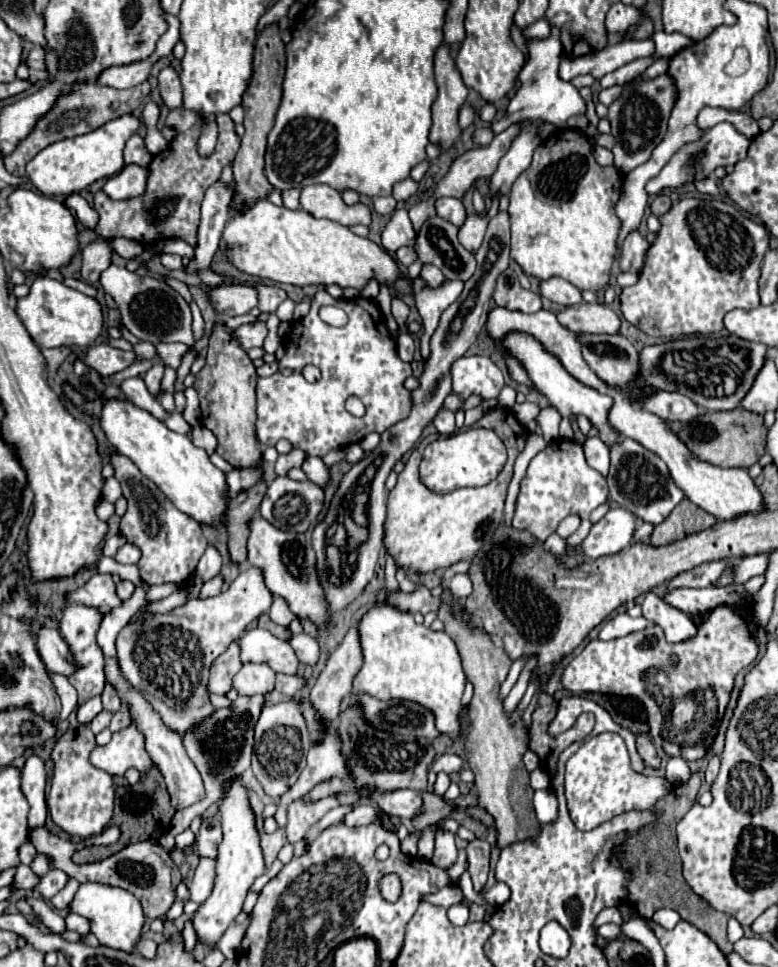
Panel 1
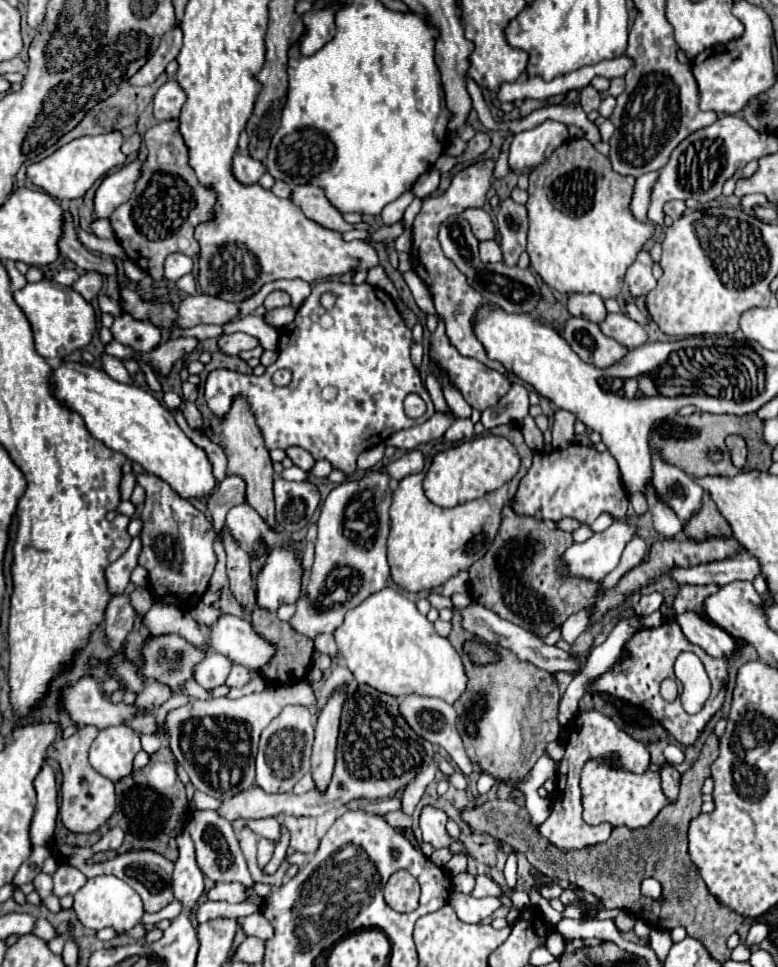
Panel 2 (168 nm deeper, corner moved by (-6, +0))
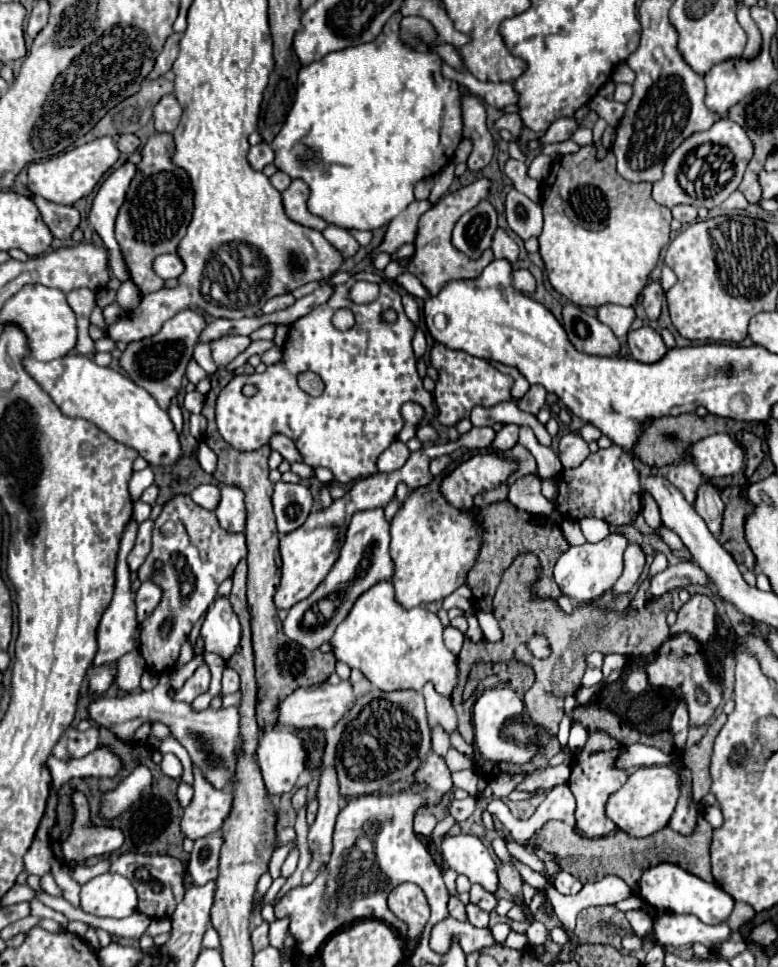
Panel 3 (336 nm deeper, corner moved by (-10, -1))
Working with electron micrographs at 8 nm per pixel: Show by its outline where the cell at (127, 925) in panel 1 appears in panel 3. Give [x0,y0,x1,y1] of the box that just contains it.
[80,873,138,917]

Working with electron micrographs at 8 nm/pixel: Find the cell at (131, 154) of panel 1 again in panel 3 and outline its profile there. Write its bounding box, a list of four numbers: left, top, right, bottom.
[118,135,140,153]

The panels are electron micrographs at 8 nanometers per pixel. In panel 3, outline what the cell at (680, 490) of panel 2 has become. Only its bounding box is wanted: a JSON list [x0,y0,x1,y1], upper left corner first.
[694,483,724,535]

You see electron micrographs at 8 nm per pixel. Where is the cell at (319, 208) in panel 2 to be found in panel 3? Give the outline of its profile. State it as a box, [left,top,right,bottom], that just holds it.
[282,179,328,231]

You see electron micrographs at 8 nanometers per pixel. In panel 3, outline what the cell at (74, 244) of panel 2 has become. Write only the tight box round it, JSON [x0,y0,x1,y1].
[32,195,80,241]

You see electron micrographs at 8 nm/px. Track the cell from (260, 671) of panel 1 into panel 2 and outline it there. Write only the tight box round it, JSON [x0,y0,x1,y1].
[224,664,260,688]

